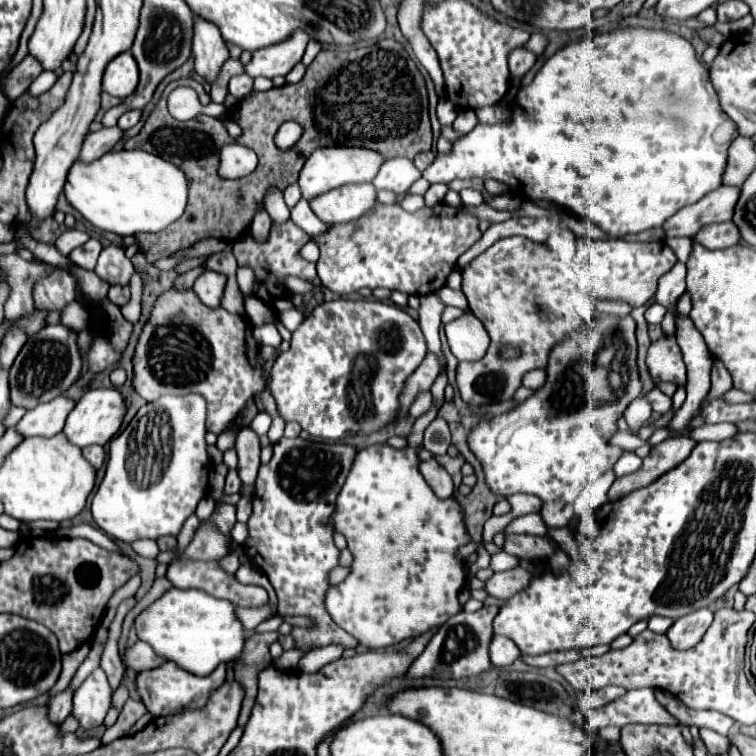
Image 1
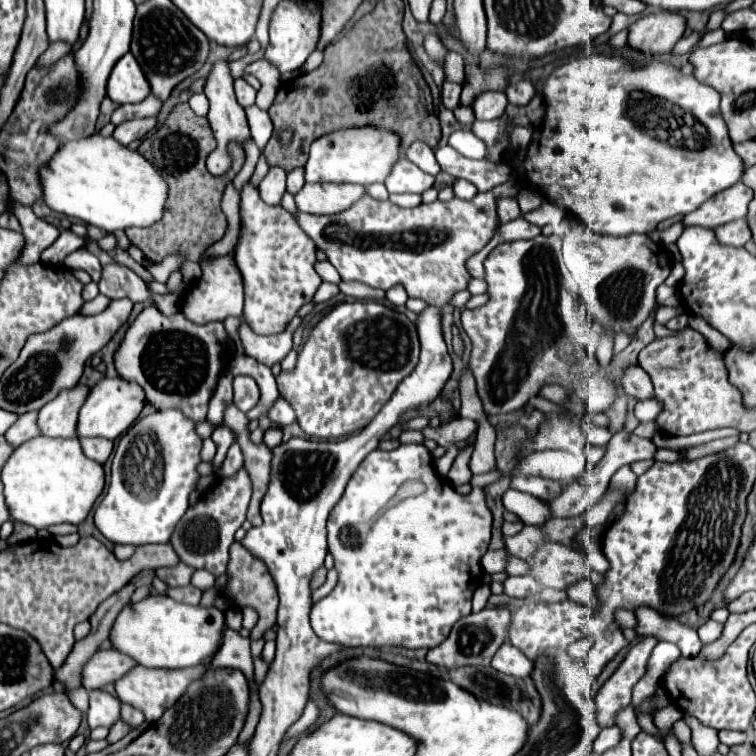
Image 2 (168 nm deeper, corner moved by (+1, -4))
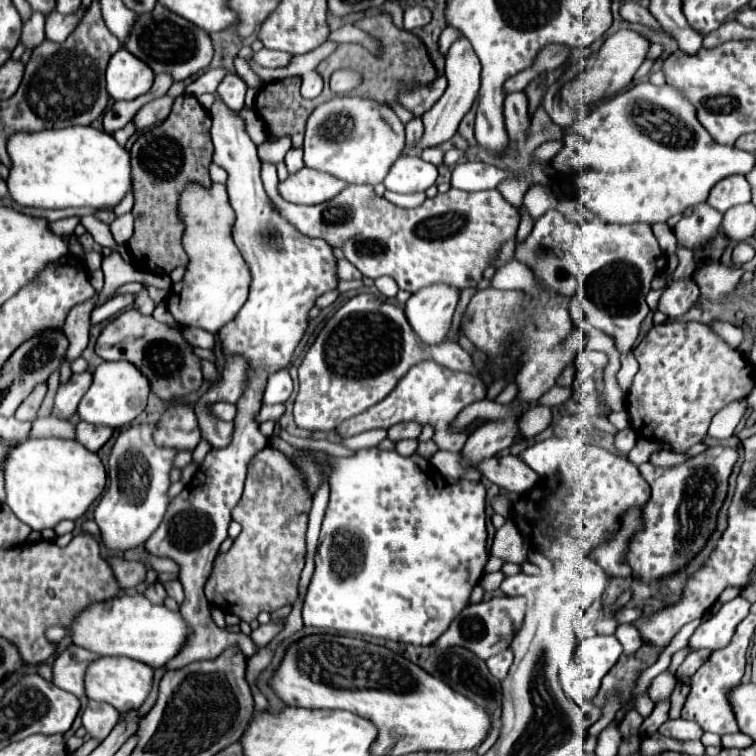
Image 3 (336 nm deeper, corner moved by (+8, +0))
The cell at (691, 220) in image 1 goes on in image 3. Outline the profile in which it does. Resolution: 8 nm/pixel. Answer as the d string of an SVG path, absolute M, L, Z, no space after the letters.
M734 174L728 176L726 180L720 180L708 196L708 204L714 206L718 212L726 212L732 206L738 204L746 204L750 202L750 184L746 180L746 176L742 174Z

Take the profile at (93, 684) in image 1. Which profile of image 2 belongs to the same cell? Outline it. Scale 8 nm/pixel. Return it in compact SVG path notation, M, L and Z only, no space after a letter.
M91 690L89 692L89 710L87 710L87 724L89 728L97 726L111 726L119 718L119 700L105 692L105 690Z

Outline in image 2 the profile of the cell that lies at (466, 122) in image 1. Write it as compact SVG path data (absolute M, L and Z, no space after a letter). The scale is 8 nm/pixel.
M485 92L475 98L473 112L477 120L493 120L505 112L507 98L503 92Z

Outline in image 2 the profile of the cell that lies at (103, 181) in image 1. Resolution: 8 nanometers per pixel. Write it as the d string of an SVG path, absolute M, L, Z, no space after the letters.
M99 134L89 136L89 140L73 140L73 144L59 148L49 168L41 172L41 182L43 198L51 210L93 224L109 234L157 224L163 218L169 198L165 178L149 160Z

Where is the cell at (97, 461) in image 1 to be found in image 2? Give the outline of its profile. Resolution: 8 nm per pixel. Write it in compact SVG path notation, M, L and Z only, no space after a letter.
M89 438L89 440L81 440L83 452L87 458L97 460L99 464L105 464L105 460L109 458L111 450L113 450L113 442L111 440L101 440L101 438Z

